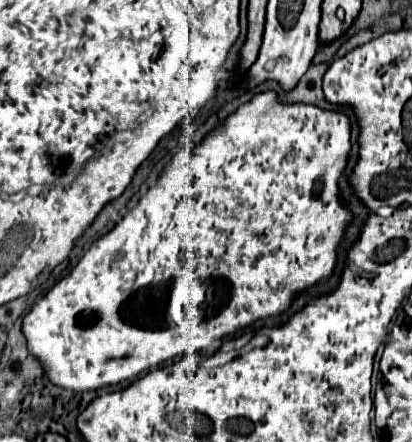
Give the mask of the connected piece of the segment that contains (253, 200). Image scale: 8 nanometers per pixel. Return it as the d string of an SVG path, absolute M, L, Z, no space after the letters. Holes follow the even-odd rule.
M264 92L264 94L256 94L250 100L250 104L240 106L218 128L214 128L214 132L210 132L202 140L202 144L192 150L192 156L179 158L176 154L170 166L160 176L160 180L156 182L156 186L148 190L148 194L138 202L136 208L128 212L123 217L124 220L110 234L96 240L90 246L90 250L84 254L84 258L78 262L78 266L70 272L70 276L60 280L24 316L24 334L30 346L30 352L38 356L40 362L46 366L46 374L50 382L62 388L70 388L70 390L96 390L100 386L118 384L122 380L134 380L140 376L140 372L152 366L158 366L174 356L182 356L190 350L192 352L206 350L214 346L216 342L220 342L224 336L238 332L240 328L256 322L258 318L266 318L272 314L276 316L284 312L290 306L290 300L298 292L302 292L304 288L320 280L326 280L334 270L336 248L340 246L348 220L352 218L352 214L348 214L348 210L338 198L338 178L344 174L346 156L350 150L350 124L348 122L350 120L342 112L330 112L330 110L322 110L310 104L284 106L284 104L278 104L274 92ZM254 158L256 158L258 168L246 168L246 166L242 168L242 160L254 160ZM318 182L322 184L320 190L316 190Z

